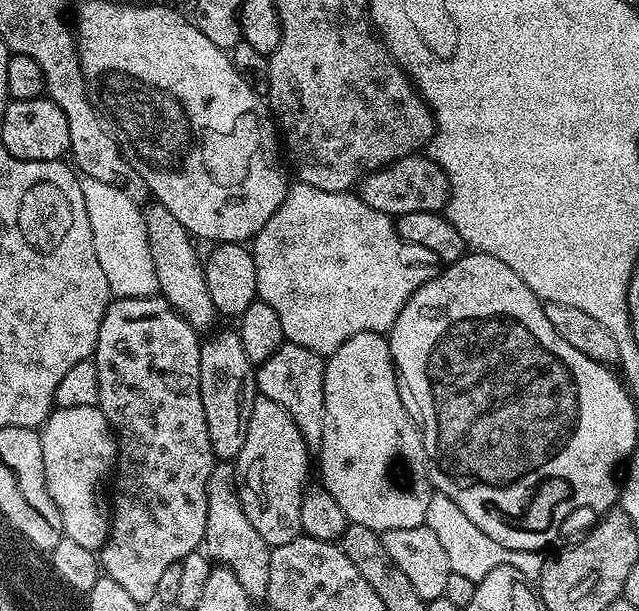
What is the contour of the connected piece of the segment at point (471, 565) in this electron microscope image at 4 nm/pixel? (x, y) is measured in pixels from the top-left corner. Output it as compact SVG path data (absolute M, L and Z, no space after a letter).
M438 493L432 494L429 505L427 506L427 521L425 524L433 533L437 533L437 538L441 540L441 545L445 548L445 553L449 556L449 565L452 571L461 573L461 577L469 577L476 581L484 579L493 569L498 567L512 567L522 573L524 579L528 581L538 580L542 571L544 556L538 551L518 551L509 549L493 537L481 533L465 513L448 495Z

